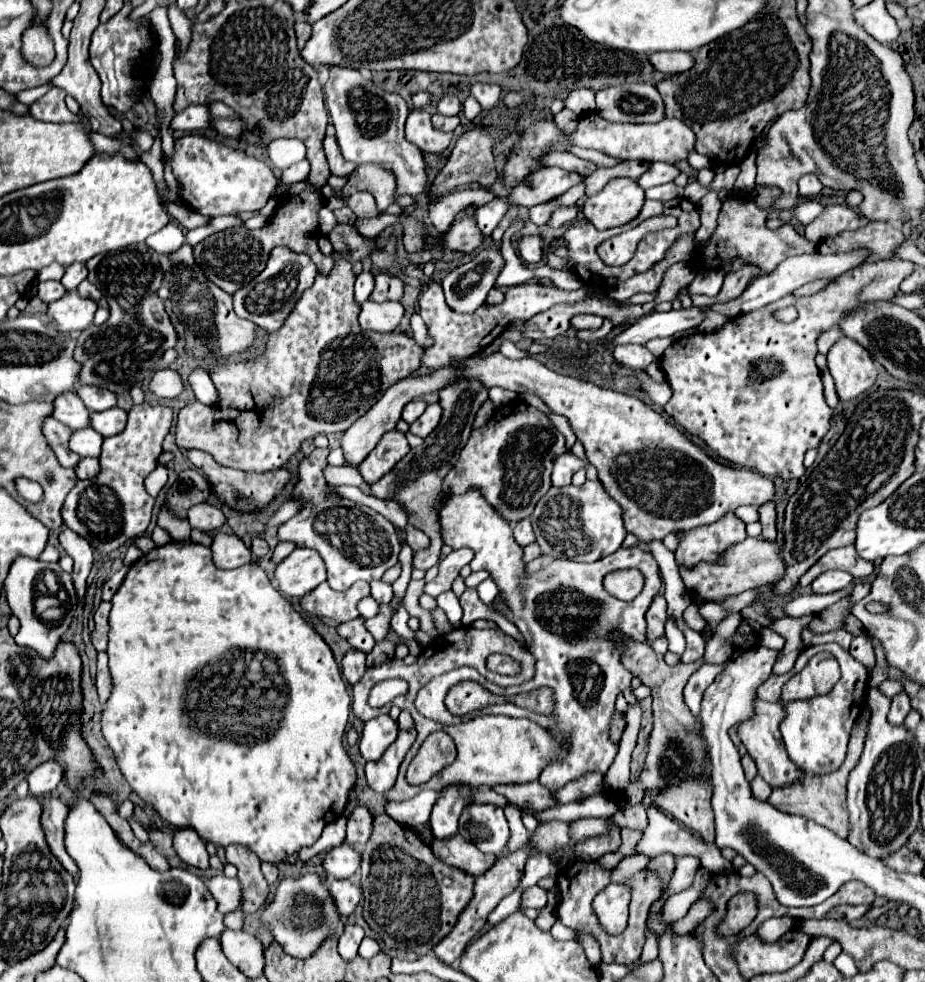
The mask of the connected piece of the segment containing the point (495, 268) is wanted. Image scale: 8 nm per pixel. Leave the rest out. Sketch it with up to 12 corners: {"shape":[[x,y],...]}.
{"shape":[[503,228],[441,286],[447,304],[475,312],[493,288],[505,258]]}

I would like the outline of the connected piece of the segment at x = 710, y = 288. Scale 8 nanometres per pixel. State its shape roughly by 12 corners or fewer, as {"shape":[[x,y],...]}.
{"shape":[[723,270],[697,274],[688,285],[689,295],[717,296]]}

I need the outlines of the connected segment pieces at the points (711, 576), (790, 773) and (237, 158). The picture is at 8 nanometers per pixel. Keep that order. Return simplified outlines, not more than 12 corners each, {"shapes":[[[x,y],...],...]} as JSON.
{"shapes":[[[745,538],[716,563],[679,568],[687,590],[723,600],[785,572],[779,546]],[[757,698],[739,738],[759,776],[781,788],[803,778],[779,732],[780,703]],[[199,134],[169,164],[207,218],[257,212],[277,188],[265,162]]]}

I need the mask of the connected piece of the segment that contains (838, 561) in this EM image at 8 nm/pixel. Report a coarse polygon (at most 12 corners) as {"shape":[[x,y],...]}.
{"shape":[[855,546],[829,550],[801,578],[809,586],[825,570],[845,570],[857,580],[873,572]]}

